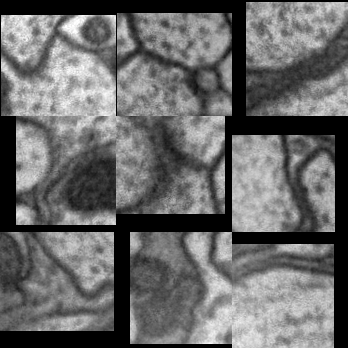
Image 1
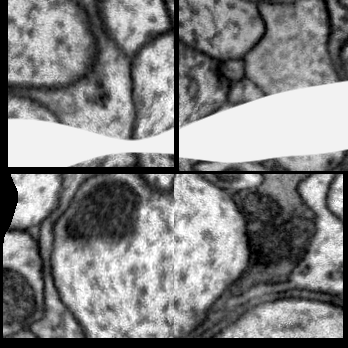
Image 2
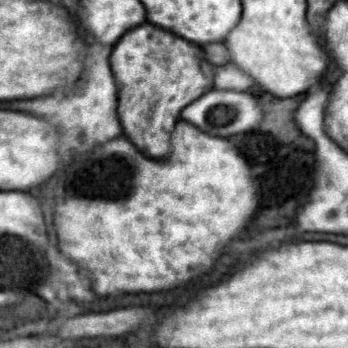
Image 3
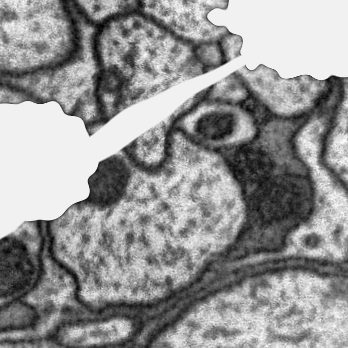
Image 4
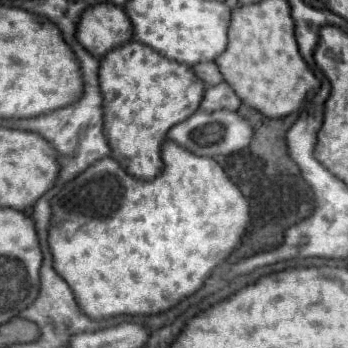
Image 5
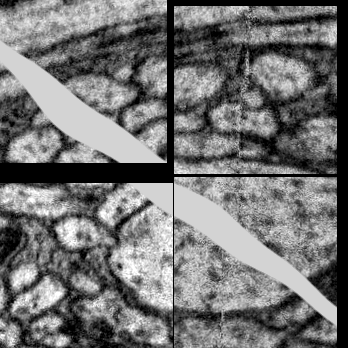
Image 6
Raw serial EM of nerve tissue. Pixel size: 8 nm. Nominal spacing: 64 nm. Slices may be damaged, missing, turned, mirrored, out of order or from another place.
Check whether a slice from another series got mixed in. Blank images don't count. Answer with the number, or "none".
6

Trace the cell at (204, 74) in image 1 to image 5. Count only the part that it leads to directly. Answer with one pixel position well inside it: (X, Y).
(208, 72)

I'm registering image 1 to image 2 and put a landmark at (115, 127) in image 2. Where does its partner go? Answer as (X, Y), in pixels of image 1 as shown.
(107, 118)

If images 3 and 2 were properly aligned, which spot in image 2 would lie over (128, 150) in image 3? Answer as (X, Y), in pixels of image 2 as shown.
(139, 180)

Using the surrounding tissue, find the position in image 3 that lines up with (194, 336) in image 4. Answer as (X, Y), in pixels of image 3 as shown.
(221, 322)

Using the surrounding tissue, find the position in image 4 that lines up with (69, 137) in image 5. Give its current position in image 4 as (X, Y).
(67, 100)

